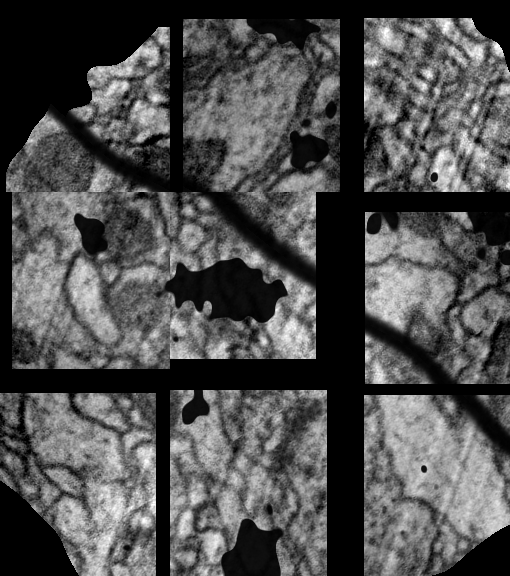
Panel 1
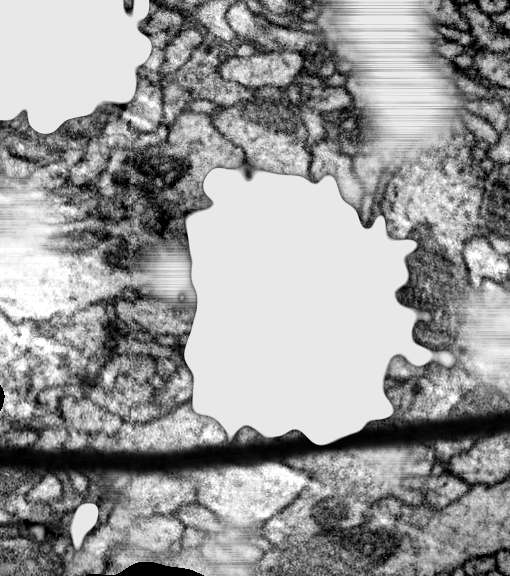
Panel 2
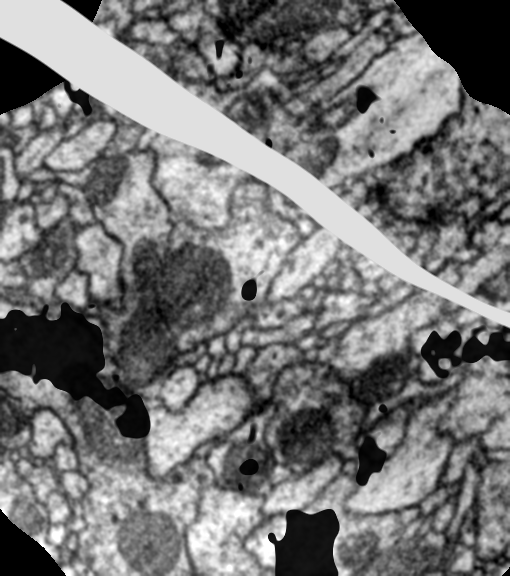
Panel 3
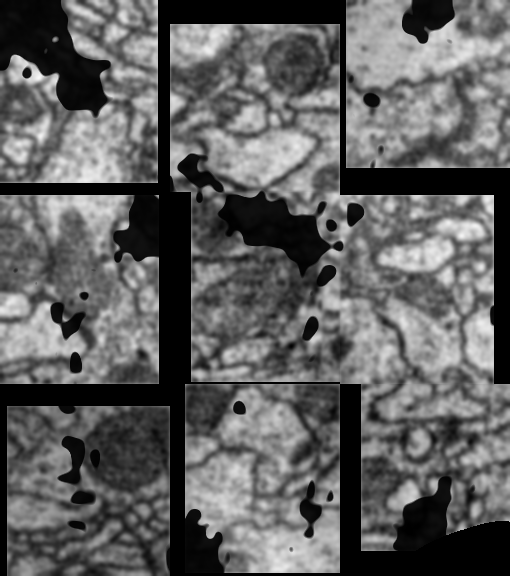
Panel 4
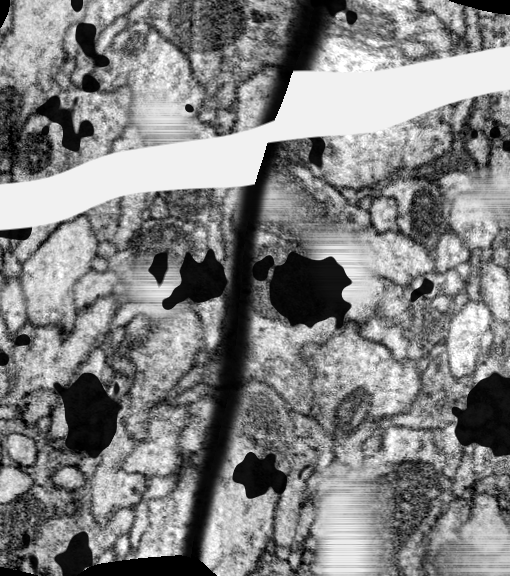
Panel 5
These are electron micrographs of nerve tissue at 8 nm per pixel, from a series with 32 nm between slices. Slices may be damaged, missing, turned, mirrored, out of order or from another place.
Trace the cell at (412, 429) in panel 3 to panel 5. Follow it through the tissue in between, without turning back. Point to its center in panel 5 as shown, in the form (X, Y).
(48, 277)

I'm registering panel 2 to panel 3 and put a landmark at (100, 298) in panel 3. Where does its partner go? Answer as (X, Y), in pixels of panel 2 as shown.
(357, 197)

